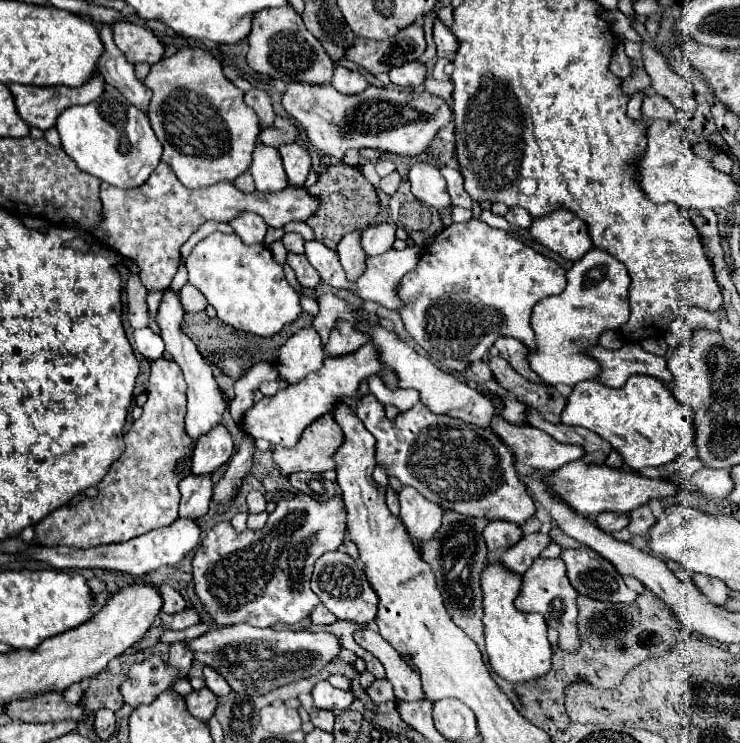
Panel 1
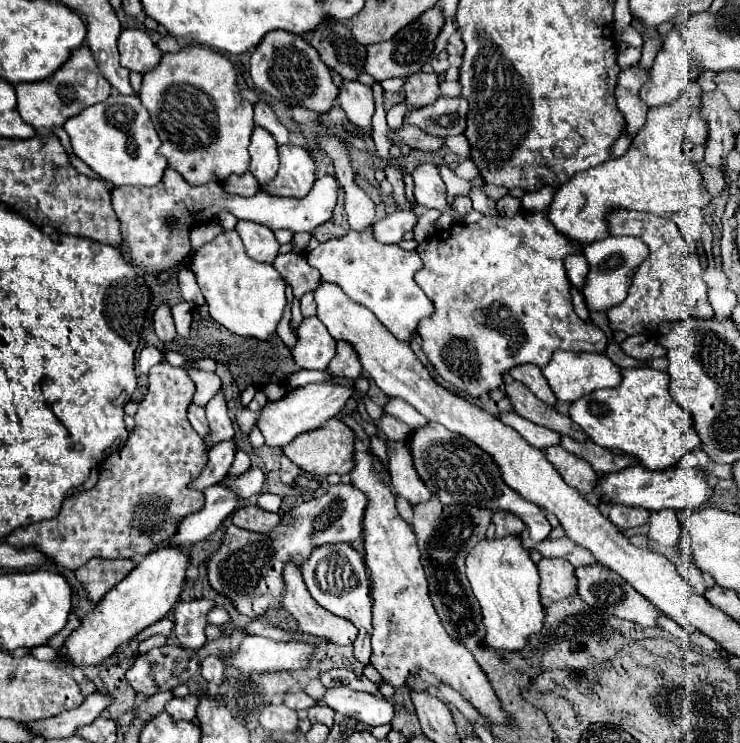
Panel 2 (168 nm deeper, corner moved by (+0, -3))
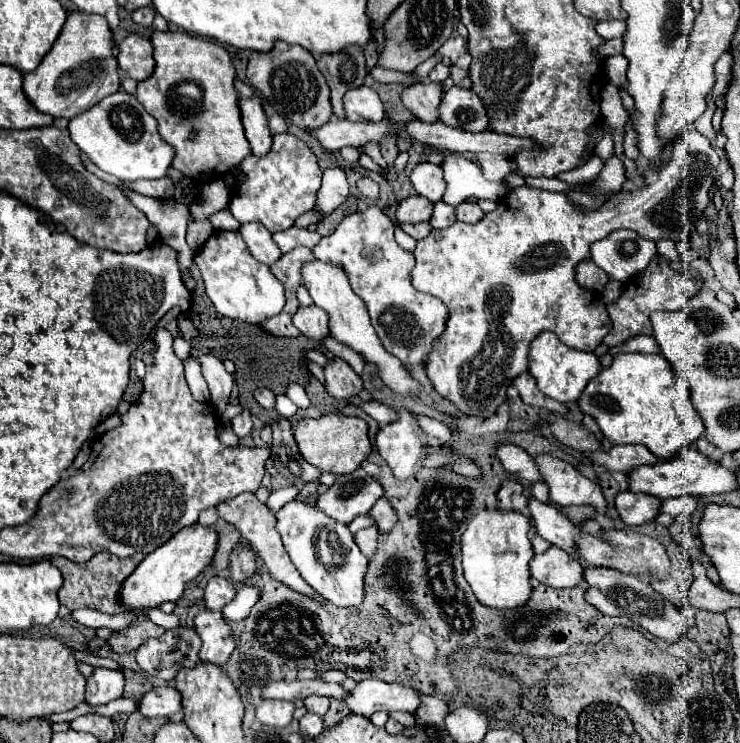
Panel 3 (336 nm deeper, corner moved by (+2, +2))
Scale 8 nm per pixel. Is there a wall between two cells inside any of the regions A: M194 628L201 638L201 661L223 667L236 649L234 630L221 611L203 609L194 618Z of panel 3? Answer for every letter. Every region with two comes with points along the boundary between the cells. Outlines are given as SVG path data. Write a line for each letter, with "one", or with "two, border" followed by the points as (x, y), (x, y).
A: one

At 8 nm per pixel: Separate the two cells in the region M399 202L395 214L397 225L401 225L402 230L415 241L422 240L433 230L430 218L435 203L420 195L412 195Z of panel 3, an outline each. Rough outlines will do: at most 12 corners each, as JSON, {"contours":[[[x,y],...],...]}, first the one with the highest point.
{"contours":[[[420,195],[399,201],[397,225],[430,221],[434,202]],[[430,221],[406,223],[401,228],[415,241],[422,240],[433,230]]]}

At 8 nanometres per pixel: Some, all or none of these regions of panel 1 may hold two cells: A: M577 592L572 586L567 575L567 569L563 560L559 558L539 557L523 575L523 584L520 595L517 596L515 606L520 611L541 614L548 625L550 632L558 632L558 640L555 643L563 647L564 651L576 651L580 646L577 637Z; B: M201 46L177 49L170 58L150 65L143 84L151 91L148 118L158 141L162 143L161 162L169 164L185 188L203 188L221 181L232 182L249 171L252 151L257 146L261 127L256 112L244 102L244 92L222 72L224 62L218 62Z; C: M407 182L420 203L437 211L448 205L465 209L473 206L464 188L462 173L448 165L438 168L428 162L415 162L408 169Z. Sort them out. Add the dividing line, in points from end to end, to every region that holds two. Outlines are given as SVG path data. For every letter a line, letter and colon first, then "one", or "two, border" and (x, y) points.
A: one
B: one
C: two, border (439, 168), (444, 186), (451, 204)

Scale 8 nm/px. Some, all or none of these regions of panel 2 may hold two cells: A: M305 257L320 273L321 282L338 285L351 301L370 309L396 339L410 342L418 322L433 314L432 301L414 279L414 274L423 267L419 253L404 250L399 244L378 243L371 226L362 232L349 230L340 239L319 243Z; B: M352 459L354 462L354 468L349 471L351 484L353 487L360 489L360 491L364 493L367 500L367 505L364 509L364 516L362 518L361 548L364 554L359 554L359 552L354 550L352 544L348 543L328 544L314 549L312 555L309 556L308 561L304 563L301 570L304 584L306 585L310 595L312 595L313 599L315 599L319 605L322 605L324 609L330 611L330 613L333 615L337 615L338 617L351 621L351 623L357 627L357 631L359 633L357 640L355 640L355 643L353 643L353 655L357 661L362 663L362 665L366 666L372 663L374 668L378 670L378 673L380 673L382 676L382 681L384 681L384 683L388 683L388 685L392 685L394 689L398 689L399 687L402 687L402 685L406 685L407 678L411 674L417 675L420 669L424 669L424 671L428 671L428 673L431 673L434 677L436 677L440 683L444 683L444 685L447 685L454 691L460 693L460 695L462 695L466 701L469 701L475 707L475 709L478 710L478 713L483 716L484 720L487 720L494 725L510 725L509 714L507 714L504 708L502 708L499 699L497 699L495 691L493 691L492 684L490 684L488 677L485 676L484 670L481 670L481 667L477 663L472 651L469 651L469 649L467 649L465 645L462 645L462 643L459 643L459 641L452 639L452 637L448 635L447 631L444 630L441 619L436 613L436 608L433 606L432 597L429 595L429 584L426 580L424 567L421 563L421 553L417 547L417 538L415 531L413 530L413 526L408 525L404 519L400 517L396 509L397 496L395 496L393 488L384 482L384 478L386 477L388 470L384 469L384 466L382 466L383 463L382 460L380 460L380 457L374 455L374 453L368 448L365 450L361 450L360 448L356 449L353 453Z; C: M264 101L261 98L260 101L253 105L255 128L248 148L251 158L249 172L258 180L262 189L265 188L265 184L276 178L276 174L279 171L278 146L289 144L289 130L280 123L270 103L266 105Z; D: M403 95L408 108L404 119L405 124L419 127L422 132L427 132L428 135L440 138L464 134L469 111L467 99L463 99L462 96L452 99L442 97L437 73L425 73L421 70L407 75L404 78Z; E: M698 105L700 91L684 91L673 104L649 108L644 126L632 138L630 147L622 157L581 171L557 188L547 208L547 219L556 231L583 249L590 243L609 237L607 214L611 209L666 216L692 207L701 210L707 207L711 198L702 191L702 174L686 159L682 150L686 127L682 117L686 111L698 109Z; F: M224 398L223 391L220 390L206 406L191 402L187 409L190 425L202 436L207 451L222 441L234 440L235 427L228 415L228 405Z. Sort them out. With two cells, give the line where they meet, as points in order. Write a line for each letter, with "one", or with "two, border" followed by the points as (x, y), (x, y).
A: one
B: two, border (363, 555), (372, 602), (372, 631), (370, 635), (372, 662)
C: two, border (255, 126), (261, 126), (279, 145)
D: two, border (441, 96), (429, 104), (408, 109)
E: one
F: two, border (206, 406), (205, 415), (208, 431), (204, 437)

